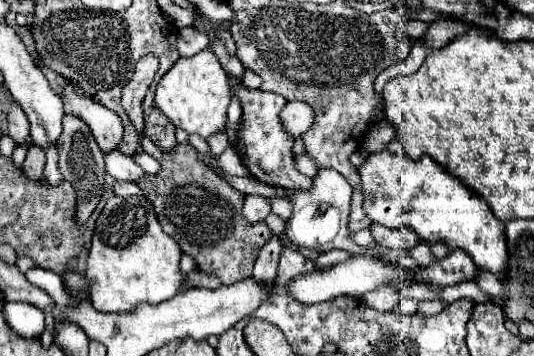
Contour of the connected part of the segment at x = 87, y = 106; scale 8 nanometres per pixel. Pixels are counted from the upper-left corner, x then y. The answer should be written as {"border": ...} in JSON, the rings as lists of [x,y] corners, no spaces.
{"border":[[[70,85],[64,87],[62,101],[64,101],[66,113],[76,115],[90,125],[90,129],[94,133],[94,139],[104,153],[110,153],[110,151],[118,149],[124,129],[122,129],[120,117],[114,111],[106,109],[100,103],[94,103],[90,99],[84,99],[84,97],[76,95]]]}

